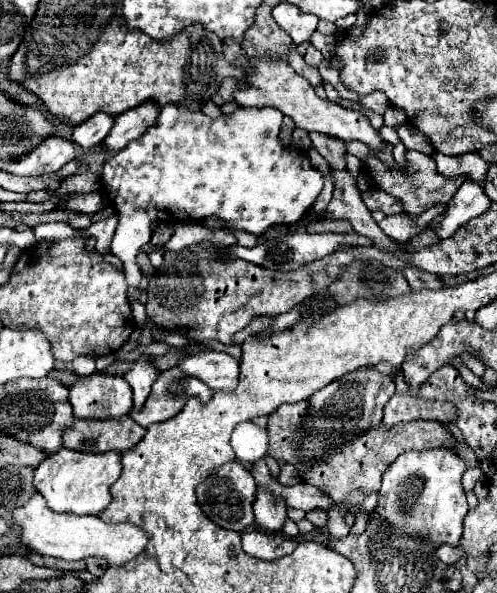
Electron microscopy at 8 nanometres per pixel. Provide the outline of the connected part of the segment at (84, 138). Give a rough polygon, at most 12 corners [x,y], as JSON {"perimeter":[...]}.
{"perimeter":[[97,112],[73,130],[83,150],[105,140],[115,116]]}

